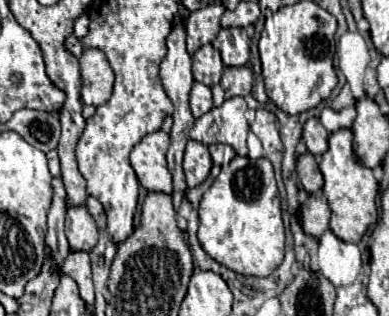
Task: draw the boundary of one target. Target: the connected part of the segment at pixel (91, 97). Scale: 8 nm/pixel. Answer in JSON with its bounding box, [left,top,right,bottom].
[81,49,113,105]

